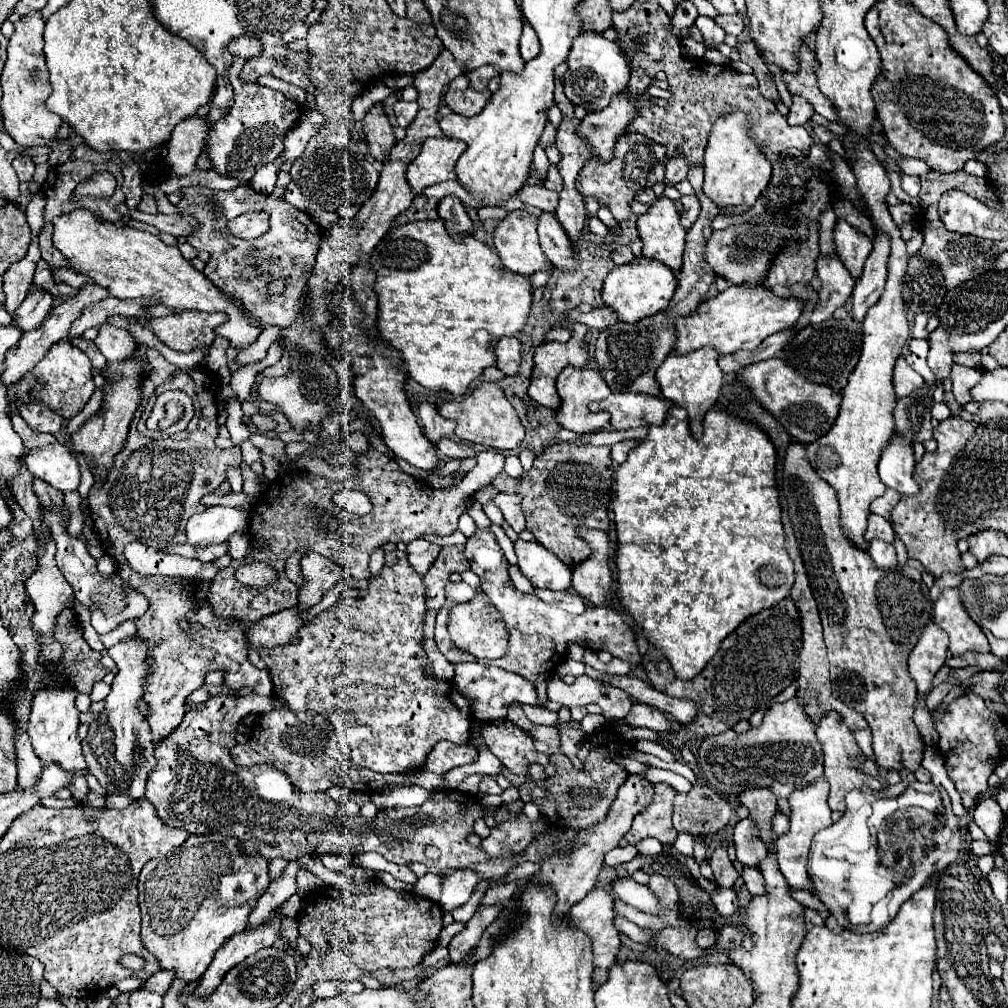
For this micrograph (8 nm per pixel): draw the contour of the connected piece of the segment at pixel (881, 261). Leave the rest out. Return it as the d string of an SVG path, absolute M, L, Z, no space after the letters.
M880 230L876 232L874 250L866 260L860 280L856 280L856 288L852 294L852 316L858 322L864 320L868 308L872 308L884 292L888 256L890 256L890 236Z

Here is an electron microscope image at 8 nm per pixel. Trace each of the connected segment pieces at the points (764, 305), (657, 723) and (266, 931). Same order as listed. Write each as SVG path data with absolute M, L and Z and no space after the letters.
M764 284L728 286L718 296L704 300L698 306L698 310L694 310L690 316L682 316L674 322L674 328L676 328L674 354L678 352L688 354L702 346L714 348L720 356L726 356L738 350L754 350L770 334L792 328L792 324L800 316L800 310L802 306L798 304L798 300L774 300L774 296L766 292Z
M634 704L630 714L624 718L626 724L630 724L632 728L650 728L654 732L670 732L672 730L672 722L668 720L668 716L648 704Z
M274 914L274 920L270 924L262 924L262 928L256 928L254 932L238 932L234 938L230 938L214 956L210 968L206 970L206 976L202 976L200 984L192 990L196 998L206 1000L222 982L228 970L232 970L238 962L246 960L248 956L256 954L262 948L270 948L278 940L278 920L282 916Z

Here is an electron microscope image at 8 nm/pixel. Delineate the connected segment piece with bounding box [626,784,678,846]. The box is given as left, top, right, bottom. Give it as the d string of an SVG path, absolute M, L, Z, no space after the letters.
M658 784L654 792L652 804L646 806L636 816L636 824L626 834L626 840L630 844L636 844L642 838L654 836L658 838L664 846L672 846L676 840L676 832L672 828L672 800L676 796L676 790L668 784Z

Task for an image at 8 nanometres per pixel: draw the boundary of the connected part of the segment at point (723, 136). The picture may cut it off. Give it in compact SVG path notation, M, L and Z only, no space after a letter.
M742 114L718 118L708 134L702 192L718 208L744 206L742 212L748 212L752 204L758 200L758 196L766 190L770 176L772 176L772 164L762 156L762 152L758 152L758 146L754 146L754 140L750 140L750 136L746 134L746 118Z

